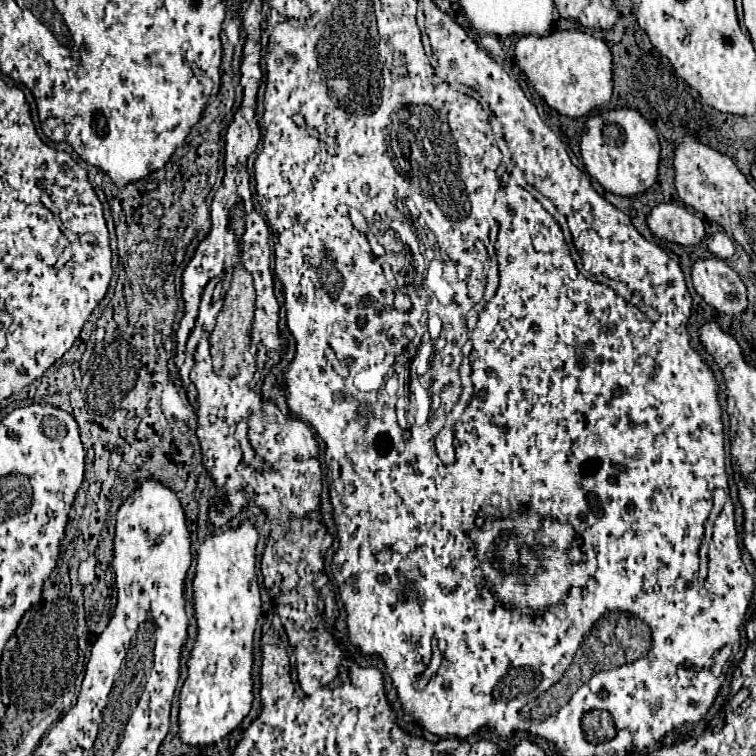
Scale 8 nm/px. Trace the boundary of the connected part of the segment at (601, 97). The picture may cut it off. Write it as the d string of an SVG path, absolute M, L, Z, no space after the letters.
M568 29L568 31L554 31L554 33L546 35L546 37L524 35L524 37L520 37L516 41L514 55L516 55L516 63L520 65L520 69L532 81L536 93L552 109L556 109L560 115L576 119L576 117L588 115L596 107L608 105L610 95L612 95L612 53L610 53L608 45L602 39L592 37L588 31Z

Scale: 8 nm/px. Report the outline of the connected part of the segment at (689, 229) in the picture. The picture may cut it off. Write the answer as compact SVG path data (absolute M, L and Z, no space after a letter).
M660 203L646 217L648 229L666 241L678 245L696 245L704 237L704 223L682 205Z

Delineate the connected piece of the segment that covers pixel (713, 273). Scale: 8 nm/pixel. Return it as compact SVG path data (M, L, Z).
M718 257L700 259L694 263L692 285L696 293L720 313L740 315L748 307L744 283L738 273Z

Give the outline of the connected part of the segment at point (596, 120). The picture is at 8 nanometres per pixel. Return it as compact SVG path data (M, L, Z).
M610 109L588 117L580 137L586 171L614 195L638 195L654 185L660 161L660 141L652 125L636 109Z

